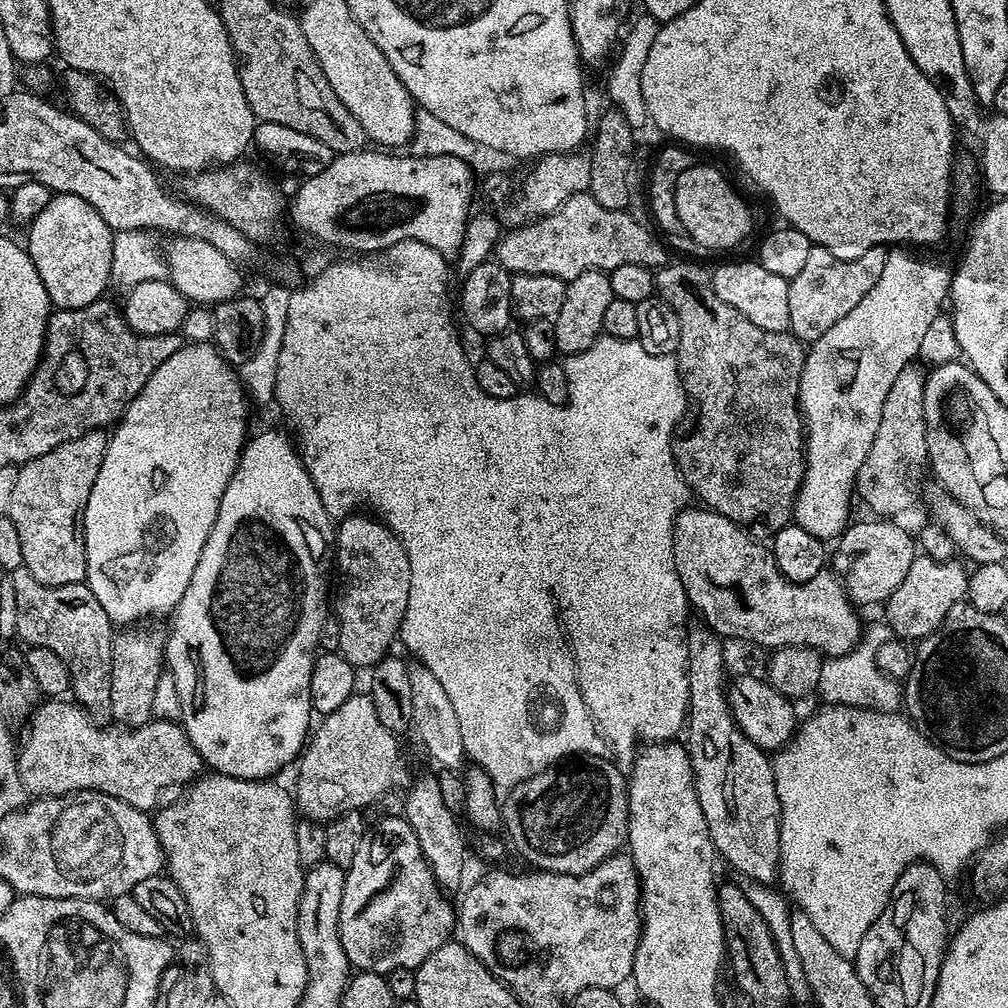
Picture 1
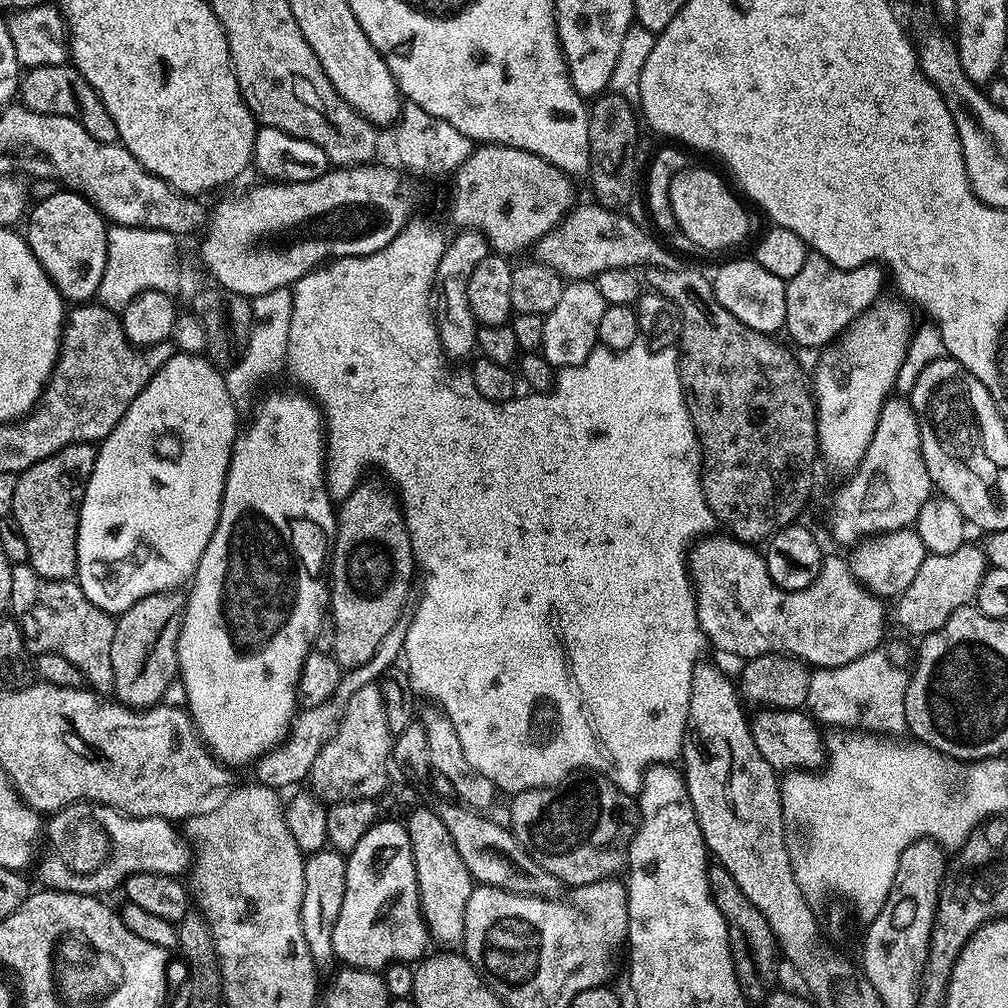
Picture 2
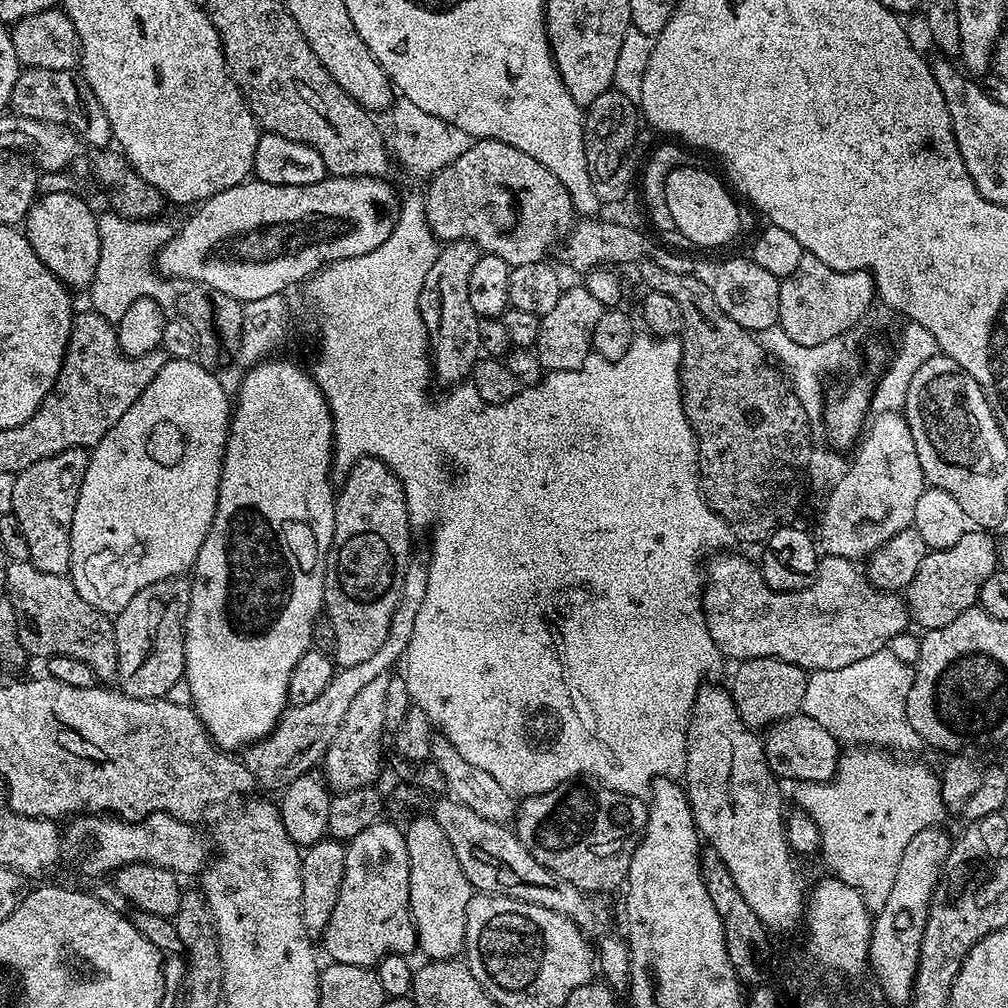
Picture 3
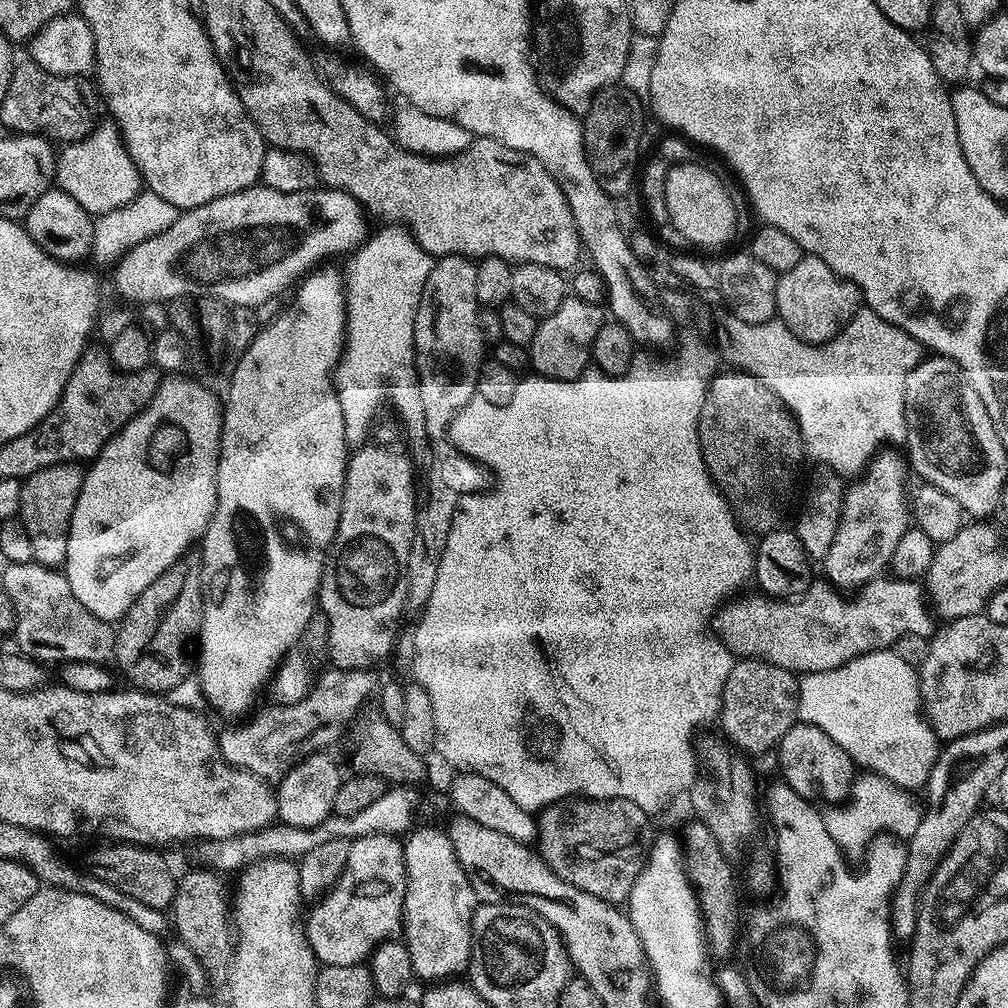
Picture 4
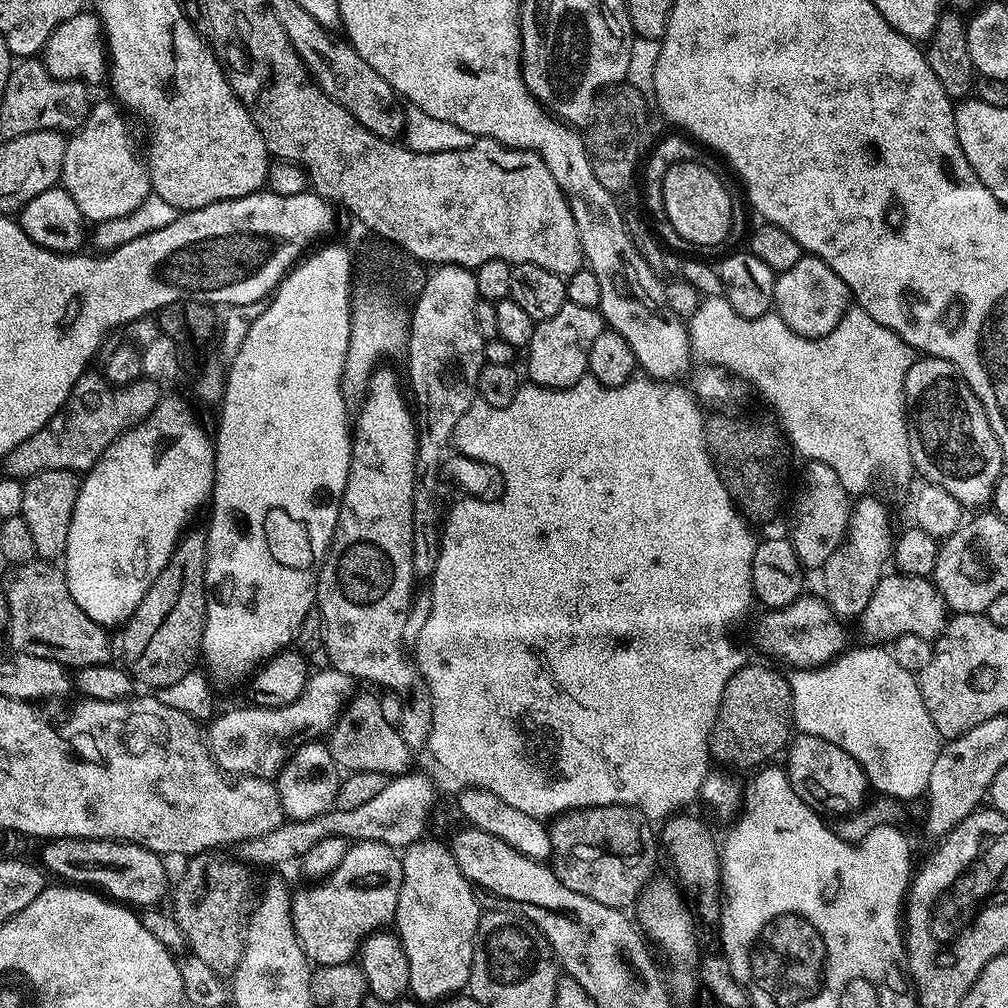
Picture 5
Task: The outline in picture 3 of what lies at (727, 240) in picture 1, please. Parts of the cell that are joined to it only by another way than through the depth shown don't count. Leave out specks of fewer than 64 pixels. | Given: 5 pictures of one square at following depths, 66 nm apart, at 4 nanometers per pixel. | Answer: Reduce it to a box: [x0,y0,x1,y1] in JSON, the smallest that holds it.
[666,168,740,248]

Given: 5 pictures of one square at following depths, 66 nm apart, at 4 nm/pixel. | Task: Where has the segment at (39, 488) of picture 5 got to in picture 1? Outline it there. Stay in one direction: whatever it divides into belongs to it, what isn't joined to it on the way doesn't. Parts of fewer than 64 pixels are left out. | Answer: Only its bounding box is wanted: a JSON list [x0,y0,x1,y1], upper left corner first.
[7,430,109,588]

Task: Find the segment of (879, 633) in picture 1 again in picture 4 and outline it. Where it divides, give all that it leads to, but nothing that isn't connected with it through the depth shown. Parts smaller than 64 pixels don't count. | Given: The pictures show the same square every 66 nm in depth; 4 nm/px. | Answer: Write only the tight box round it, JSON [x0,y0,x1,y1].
[799,648,942,785]

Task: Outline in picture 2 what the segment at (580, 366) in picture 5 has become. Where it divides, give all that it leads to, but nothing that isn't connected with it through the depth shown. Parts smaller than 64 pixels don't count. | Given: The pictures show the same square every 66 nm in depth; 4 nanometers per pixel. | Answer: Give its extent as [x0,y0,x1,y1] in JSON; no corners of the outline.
[542,279,608,370]

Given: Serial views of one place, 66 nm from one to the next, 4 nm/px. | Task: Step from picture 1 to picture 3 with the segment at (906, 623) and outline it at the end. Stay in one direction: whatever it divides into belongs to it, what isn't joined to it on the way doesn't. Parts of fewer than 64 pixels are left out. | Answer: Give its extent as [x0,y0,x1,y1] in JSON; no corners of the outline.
[906,530,998,629]

